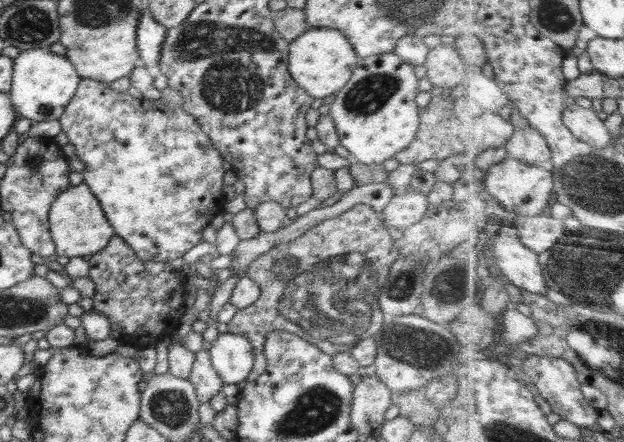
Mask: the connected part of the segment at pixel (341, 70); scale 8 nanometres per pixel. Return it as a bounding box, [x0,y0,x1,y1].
[288,27,360,99]

